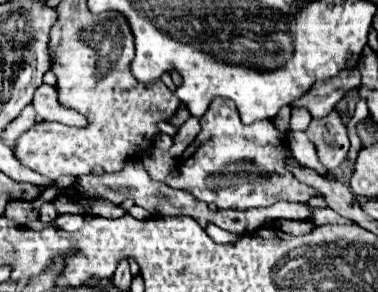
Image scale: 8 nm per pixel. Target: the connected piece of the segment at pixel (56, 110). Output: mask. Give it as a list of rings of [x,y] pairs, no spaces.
[[[41,84],[39,90],[35,90],[33,94],[33,102],[31,106],[35,110],[39,110],[39,120],[57,120],[57,122],[63,122],[63,124],[75,124],[75,126],[83,126],[85,120],[73,112],[73,110],[67,110],[67,108],[59,108],[59,102],[57,102],[57,92],[53,86],[49,84]]]

